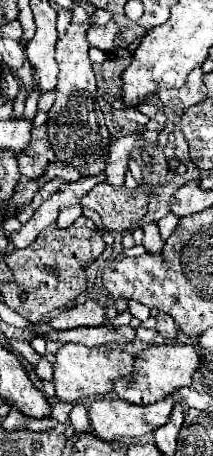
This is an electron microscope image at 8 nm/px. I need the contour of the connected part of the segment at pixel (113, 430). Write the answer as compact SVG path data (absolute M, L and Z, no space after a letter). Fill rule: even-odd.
M166 396L164 400L150 404L150 406L140 406L140 404L128 404L124 400L96 400L90 406L90 420L92 420L92 428L96 432L96 436L100 436L102 440L118 440L118 438L138 438L144 436L148 432L154 432L156 428L164 426L170 420L172 408L176 404L174 396Z

